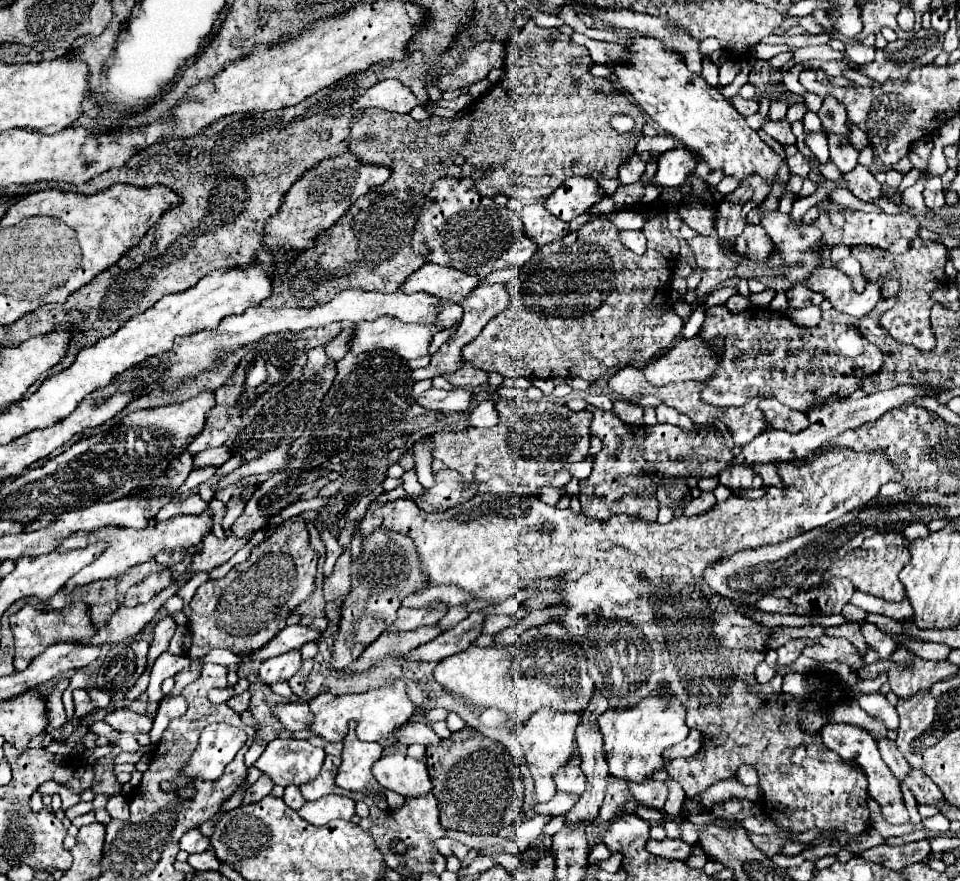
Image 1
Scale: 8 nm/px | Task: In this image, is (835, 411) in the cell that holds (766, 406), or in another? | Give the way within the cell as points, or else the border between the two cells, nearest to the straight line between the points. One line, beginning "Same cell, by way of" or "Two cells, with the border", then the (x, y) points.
Two cells, with the border (768, 428), (783, 430), (790, 434), (798, 434), (798, 432), (802, 432), (802, 430), (809, 426), (806, 412)

